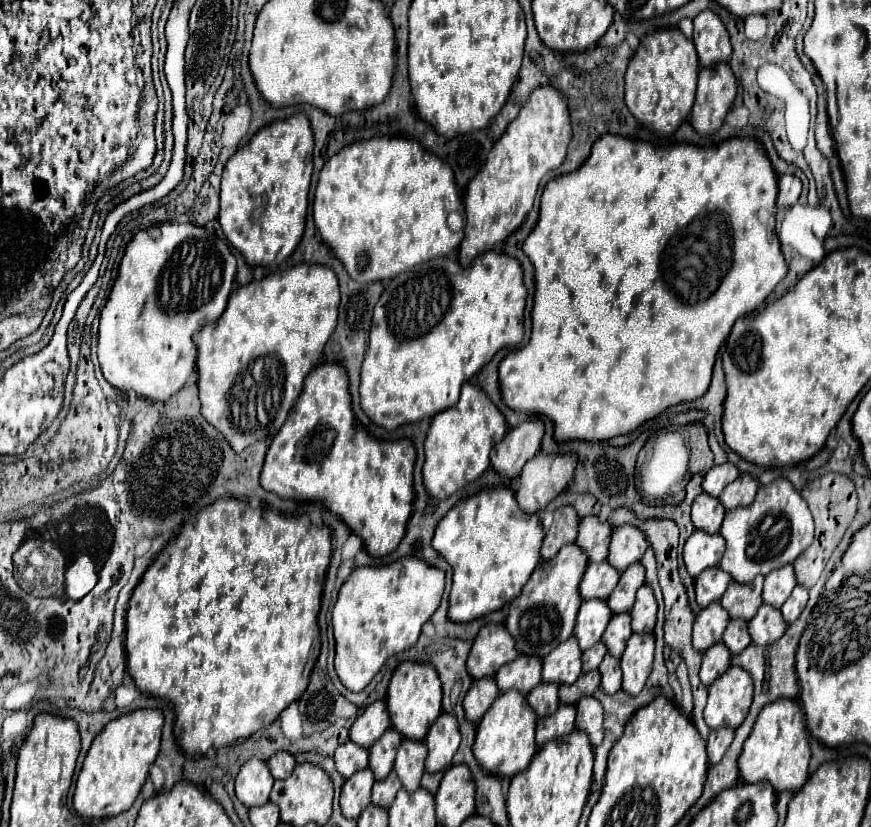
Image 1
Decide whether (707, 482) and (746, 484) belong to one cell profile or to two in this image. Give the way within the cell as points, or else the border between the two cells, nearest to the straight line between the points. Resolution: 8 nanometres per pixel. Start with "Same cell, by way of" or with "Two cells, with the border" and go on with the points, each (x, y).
Two cells, with the border (719, 497), (723, 493), (723, 490), (729, 484), (731, 484), (731, 482), (734, 482), (739, 477), (740, 473)

